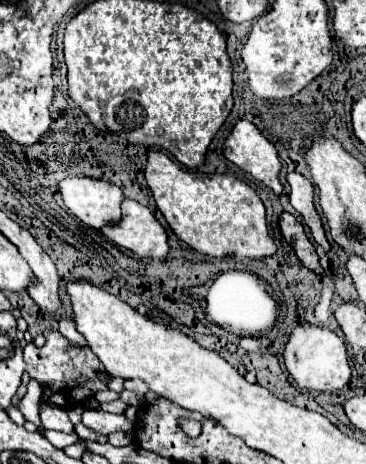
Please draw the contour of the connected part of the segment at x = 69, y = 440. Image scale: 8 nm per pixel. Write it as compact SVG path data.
M41 430L41 434L57 448L65 448L69 444L75 444L79 440L77 434L65 434L65 432L55 432L55 430Z

